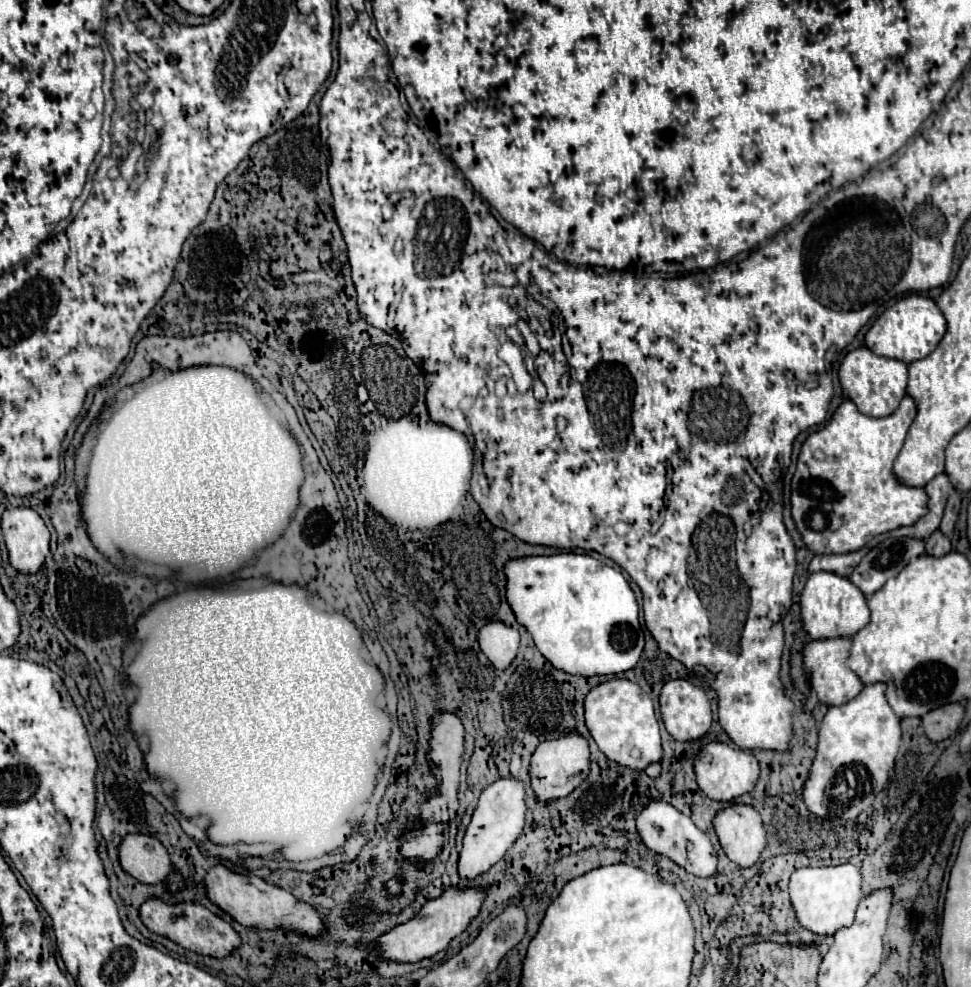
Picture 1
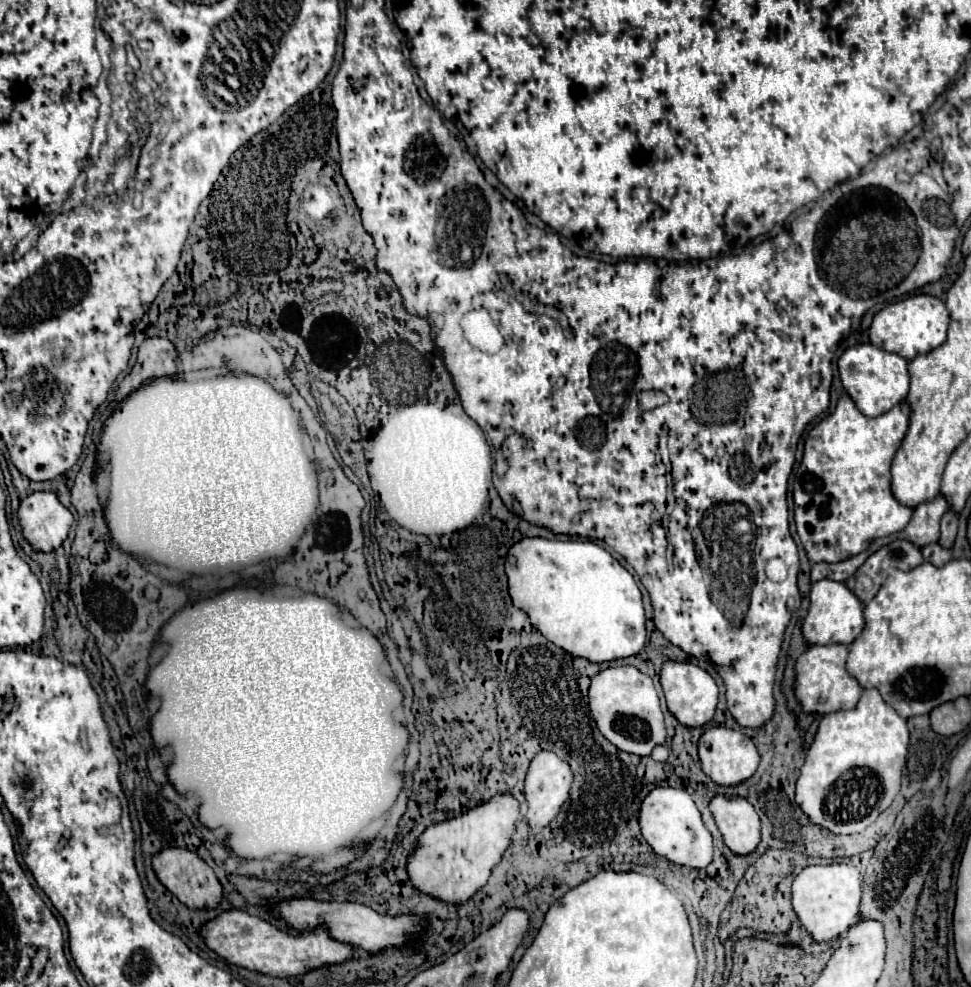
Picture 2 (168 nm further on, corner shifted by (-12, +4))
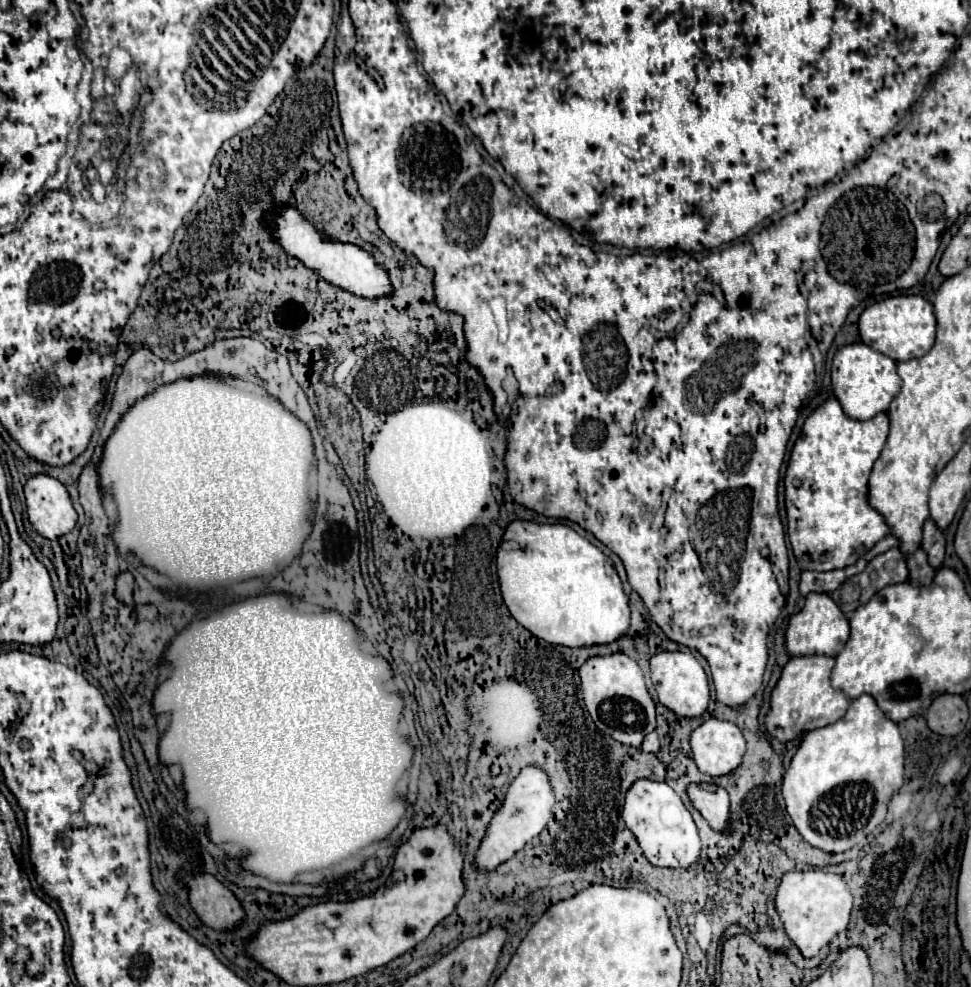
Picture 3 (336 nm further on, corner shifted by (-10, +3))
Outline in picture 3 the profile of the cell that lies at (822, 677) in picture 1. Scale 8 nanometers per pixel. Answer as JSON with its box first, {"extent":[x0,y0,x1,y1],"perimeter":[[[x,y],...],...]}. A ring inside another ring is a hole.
{"extent":[764,656,850,744],"perimeter":[[[800,656],[788,660],[772,690],[770,710],[764,718],[766,730],[772,738],[786,744],[804,732],[838,722],[846,714],[850,700],[842,692],[830,686],[832,668],[834,668],[834,658],[830,656]]]}

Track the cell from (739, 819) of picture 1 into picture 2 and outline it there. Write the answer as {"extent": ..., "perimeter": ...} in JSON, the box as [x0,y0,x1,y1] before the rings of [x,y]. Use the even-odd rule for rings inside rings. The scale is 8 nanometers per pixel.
{"extent":[710,795,762,855],"perimeter":[[[716,795],[710,801],[710,811],[732,853],[750,855],[756,851],[762,837],[762,823],[758,811],[746,799]]]}

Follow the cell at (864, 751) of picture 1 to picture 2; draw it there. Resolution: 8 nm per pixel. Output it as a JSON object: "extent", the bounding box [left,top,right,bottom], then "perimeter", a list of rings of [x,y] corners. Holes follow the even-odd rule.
{"extent":[796,689,908,835],"perimeter":[[[864,689],[858,705],[850,711],[836,711],[822,717],[816,739],[808,749],[806,763],[796,781],[796,803],[802,811],[820,827],[836,833],[850,835],[866,829],[878,819],[878,815],[890,807],[892,799],[900,789],[902,769],[908,757],[908,725],[906,719],[890,709],[882,701],[878,689]]]}

